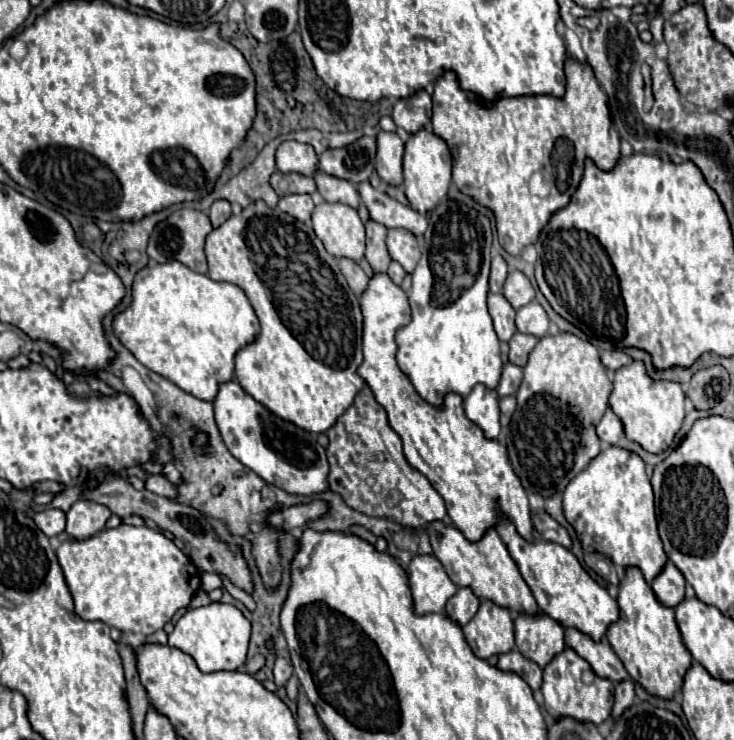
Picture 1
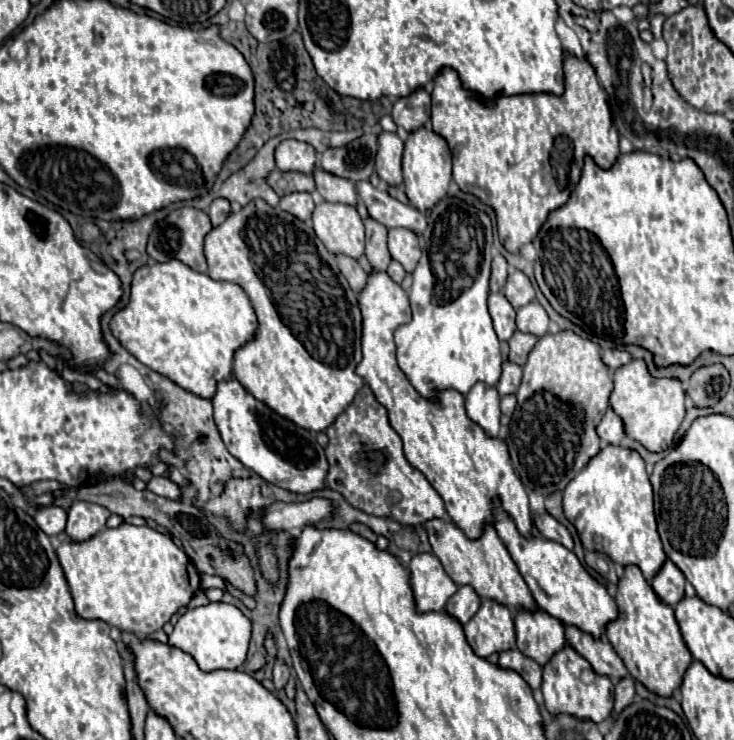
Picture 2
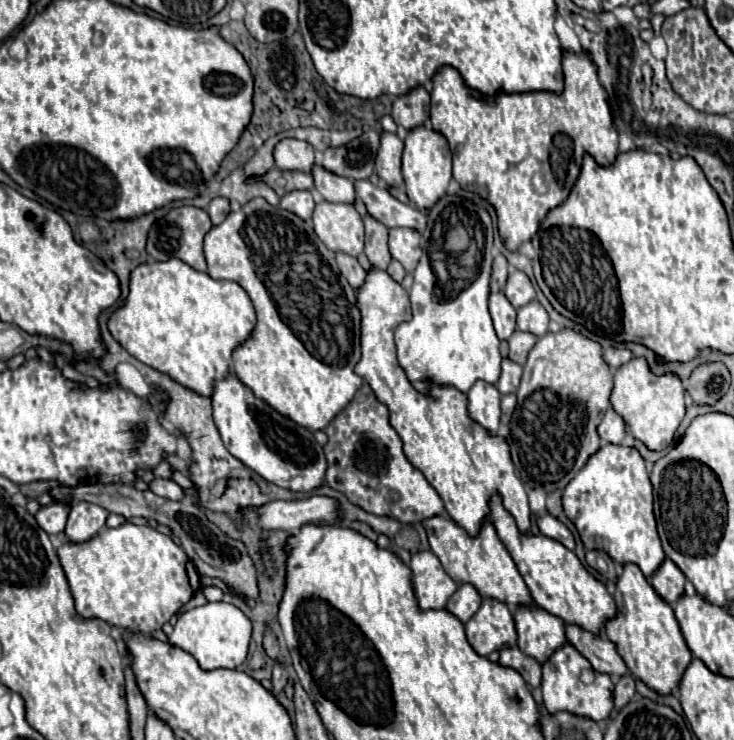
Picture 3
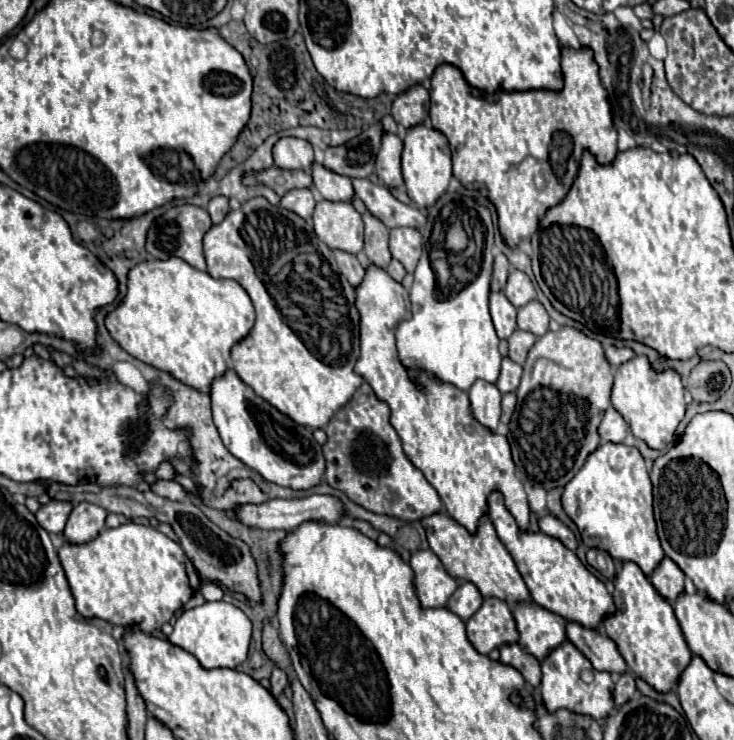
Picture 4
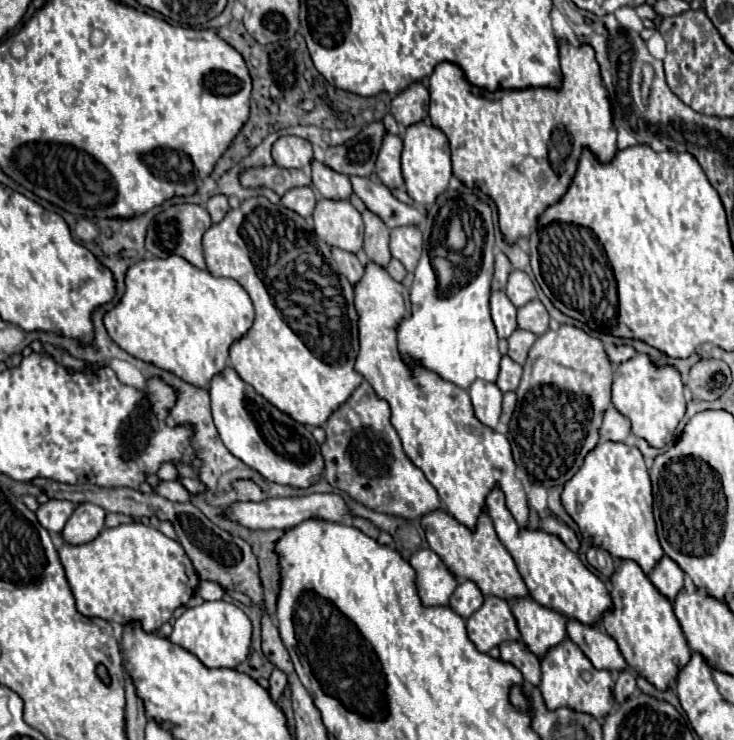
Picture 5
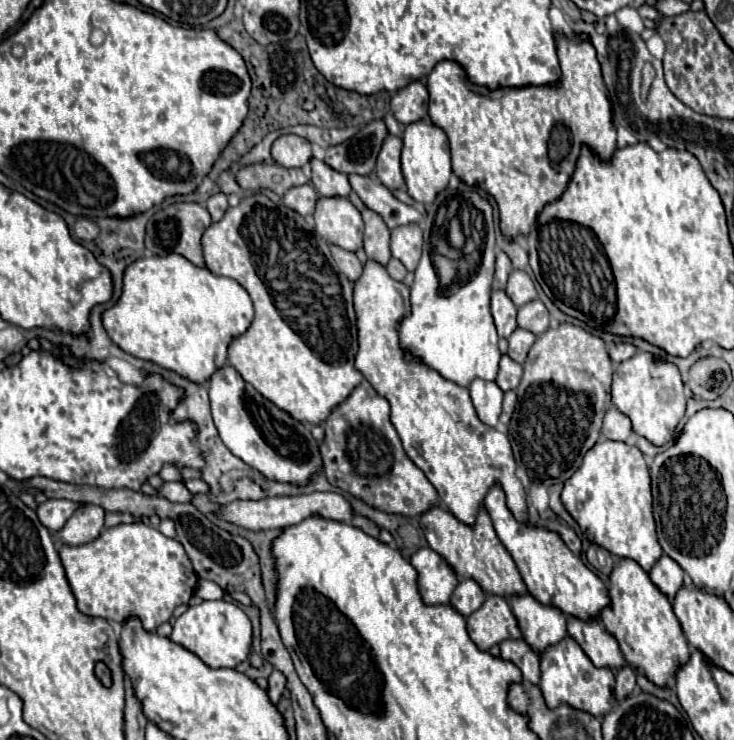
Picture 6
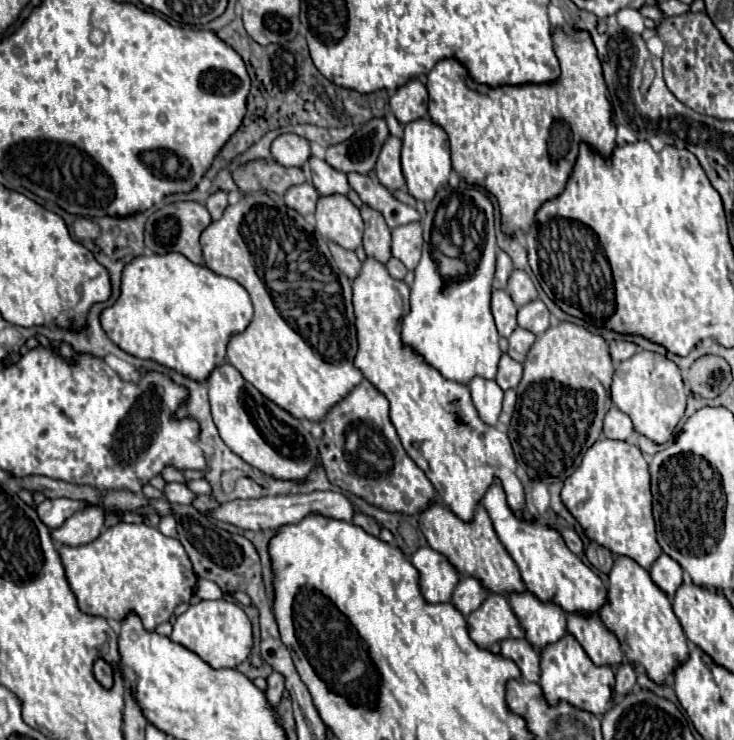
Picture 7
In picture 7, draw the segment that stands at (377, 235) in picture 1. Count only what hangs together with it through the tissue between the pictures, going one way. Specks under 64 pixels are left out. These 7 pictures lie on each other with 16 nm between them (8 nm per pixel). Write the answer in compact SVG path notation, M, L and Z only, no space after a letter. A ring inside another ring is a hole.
M362 204L360 212L362 212L364 224L366 224L364 240L362 240L364 250L368 256L386 264L388 258L392 256L392 252L390 252L390 228L388 228L384 216L380 216L380 212L376 212L368 204Z

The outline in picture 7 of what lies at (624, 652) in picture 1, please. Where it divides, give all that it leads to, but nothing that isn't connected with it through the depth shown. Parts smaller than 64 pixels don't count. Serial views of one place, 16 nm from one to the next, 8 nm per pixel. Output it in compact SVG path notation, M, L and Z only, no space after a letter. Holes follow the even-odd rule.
M618 556L608 574L608 604L604 604L604 608L600 608L600 618L602 618L604 626L618 636L626 658L632 664L642 664L646 668L648 676L658 684L666 682L670 678L670 674L674 672L674 668L688 658L688 640L686 640L686 634L684 634L676 614L672 612L672 604L670 604L668 596L652 582L650 572L646 568L640 568L640 564L636 564L628 556Z

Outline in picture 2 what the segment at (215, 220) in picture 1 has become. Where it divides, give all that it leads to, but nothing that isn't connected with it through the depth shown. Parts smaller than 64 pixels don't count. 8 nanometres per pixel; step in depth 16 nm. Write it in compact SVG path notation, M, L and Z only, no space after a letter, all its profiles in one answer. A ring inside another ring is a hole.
M216 198L212 204L210 204L210 210L208 210L208 216L212 220L212 226L220 226L230 214L230 202L226 198Z

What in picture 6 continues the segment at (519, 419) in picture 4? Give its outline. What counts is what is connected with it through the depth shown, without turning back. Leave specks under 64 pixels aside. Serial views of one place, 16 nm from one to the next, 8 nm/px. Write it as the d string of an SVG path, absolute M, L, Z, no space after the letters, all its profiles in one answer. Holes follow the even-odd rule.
M562 322L558 324L558 328L548 328L536 338L524 362L524 376L516 388L518 404L508 426L508 438L512 442L516 462L526 470L528 478L540 478L546 486L550 486L568 480L568 476L572 476L572 472L580 468L584 452L588 452L588 448L592 448L592 444L596 444L596 440L600 438L602 418L612 406L612 372L614 364L608 356L604 340L580 326Z

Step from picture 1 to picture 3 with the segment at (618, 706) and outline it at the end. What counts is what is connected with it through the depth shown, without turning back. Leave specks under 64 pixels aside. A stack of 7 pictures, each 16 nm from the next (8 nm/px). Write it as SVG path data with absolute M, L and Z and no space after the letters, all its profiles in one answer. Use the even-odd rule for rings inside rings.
M626 674L626 676L620 676L618 682L616 682L616 690L614 690L614 704L616 704L616 710L620 710L624 704L628 704L634 696L636 688L634 688L634 676L632 674Z

